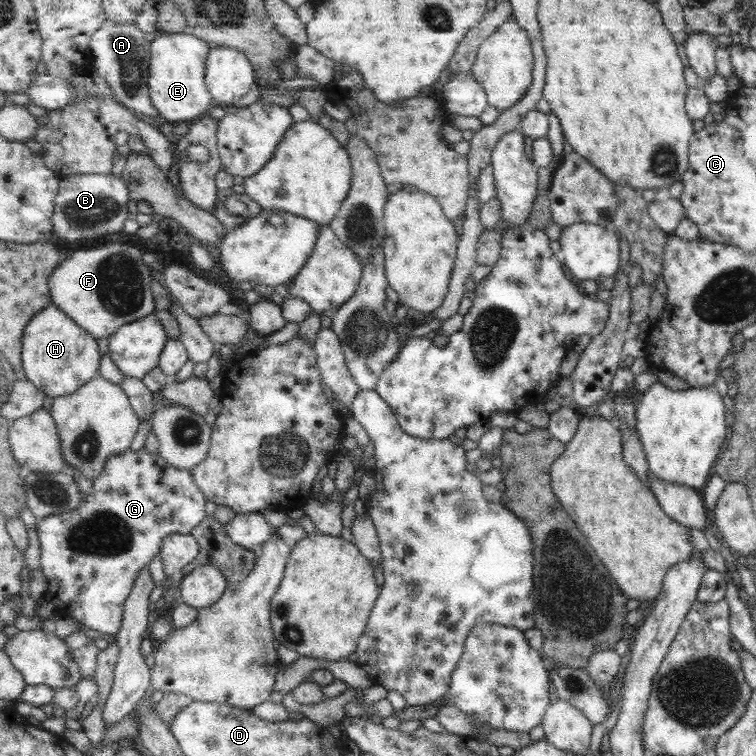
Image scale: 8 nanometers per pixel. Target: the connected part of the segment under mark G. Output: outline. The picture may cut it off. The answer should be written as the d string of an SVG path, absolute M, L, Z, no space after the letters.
M143 448L139 451L130 449L127 453L112 457L111 460L108 461L104 473L96 480L91 495L89 498L85 498L78 510L74 510L64 515L52 515L38 519L37 529L40 535L41 549L43 552L42 570L50 584L48 595L46 595L42 601L54 602L59 608L59 613L63 613L65 616L74 615L78 618L80 623L86 625L90 629L98 630L104 634L112 634L117 638L124 625L127 600L135 589L138 577L141 577L140 573L144 569L148 569L148 566L152 564L152 560L161 554L163 544L171 534L193 534L194 529L203 524L206 518L210 516L208 515L208 512L206 512L206 504L208 504L207 495L204 494L203 488L196 483L196 478L193 472L190 470L182 470L181 468L174 466L162 455L152 454L151 452L148 452L146 448Z

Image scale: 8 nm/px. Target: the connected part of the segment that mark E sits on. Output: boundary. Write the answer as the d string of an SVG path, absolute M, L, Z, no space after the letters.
M186 32L168 33L156 37L152 46L151 99L164 120L196 122L207 116L216 101L207 83L207 62L212 50L208 41Z

